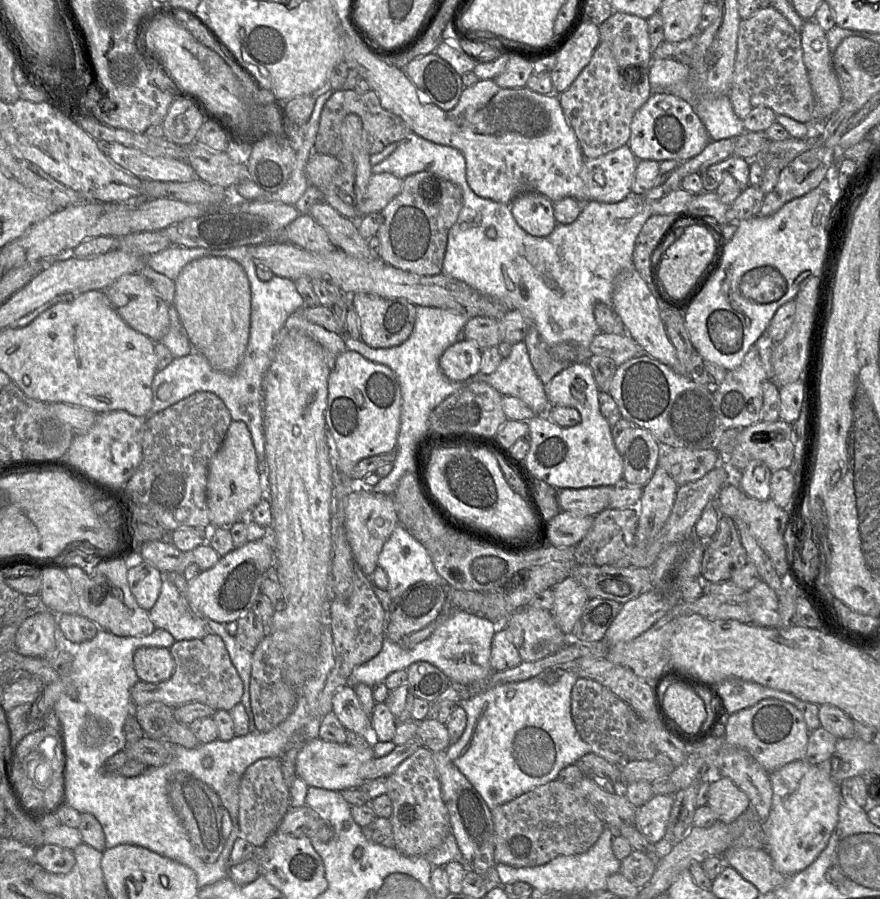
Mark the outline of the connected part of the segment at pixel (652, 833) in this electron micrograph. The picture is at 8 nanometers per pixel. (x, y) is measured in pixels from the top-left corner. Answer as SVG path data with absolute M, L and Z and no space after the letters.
M653 795L637 809L635 826L650 843L656 844L664 837L673 804L673 795Z

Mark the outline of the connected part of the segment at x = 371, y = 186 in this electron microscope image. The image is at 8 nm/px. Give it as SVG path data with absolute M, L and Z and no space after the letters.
M391 173L372 174L362 202L357 203L359 219L381 212L400 193L402 182Z

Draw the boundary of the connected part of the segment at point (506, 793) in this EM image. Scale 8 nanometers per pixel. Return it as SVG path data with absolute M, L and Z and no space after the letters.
M569 670L560 672L558 674L557 680L553 684L548 684L544 681L544 679L535 676L525 681L506 683L492 687L463 701L462 703L459 703L459 706L461 706L466 711L466 728L461 737L456 742L451 743L446 749L446 754L451 762L479 792L490 810L493 810L497 806L507 803L527 792L530 792L536 787L556 780L559 772L563 768L568 765L575 764L578 759L591 752L591 747L588 747L588 744L580 737L571 714L571 690L577 679L577 675Z

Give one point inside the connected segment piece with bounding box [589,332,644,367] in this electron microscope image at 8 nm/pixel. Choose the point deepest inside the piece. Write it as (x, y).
(620, 348)

